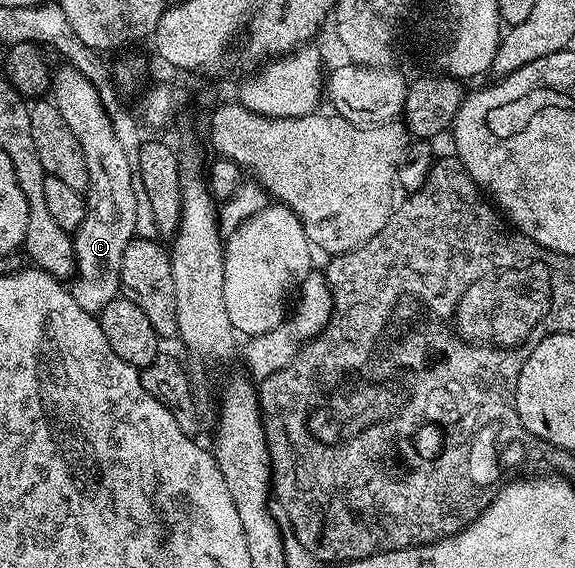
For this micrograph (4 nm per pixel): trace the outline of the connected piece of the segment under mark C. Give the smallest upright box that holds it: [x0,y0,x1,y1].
[51,67,135,315]

